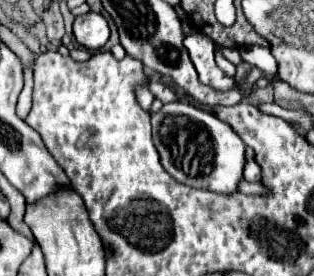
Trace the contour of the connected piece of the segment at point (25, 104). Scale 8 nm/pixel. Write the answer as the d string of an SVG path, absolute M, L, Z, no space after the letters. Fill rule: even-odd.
M27 66L27 68L23 70L23 74L25 74L25 88L23 88L21 96L19 96L16 113L24 120L28 116L32 107L33 68L31 68L31 66Z

